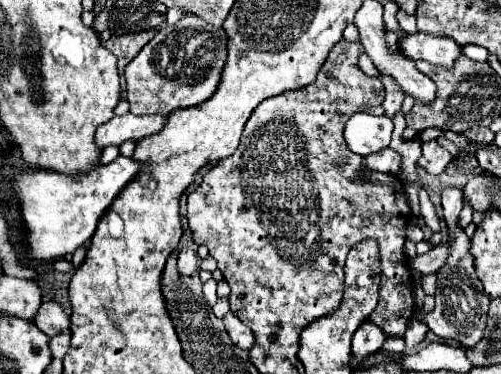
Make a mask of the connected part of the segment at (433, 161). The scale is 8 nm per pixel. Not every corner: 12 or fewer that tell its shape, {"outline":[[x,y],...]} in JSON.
{"outline":[[438,140],[423,142],[418,166],[440,174],[452,154]]}

